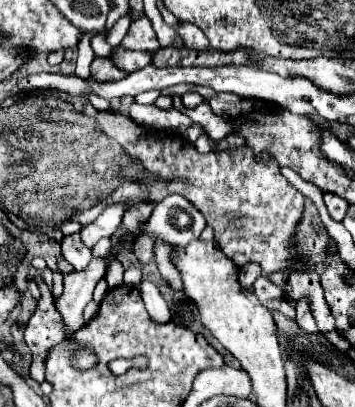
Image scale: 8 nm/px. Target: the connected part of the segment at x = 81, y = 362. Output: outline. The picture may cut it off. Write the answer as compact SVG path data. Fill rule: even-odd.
M81 348L76 352L72 363L78 369L89 369L89 367L95 365L95 355L91 355L89 350Z

